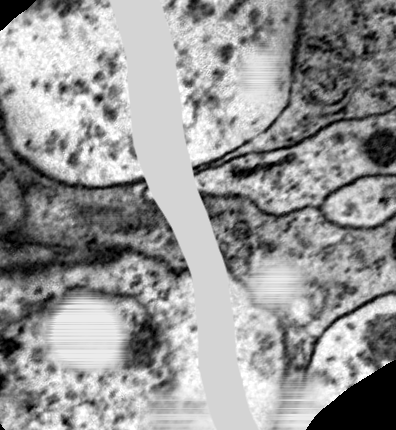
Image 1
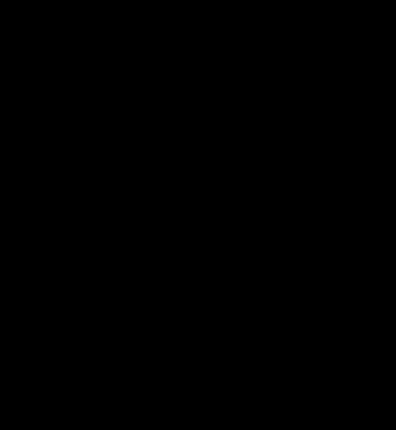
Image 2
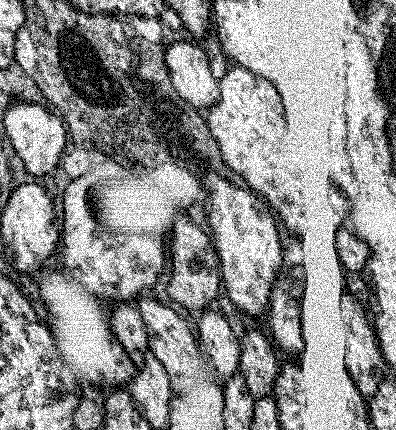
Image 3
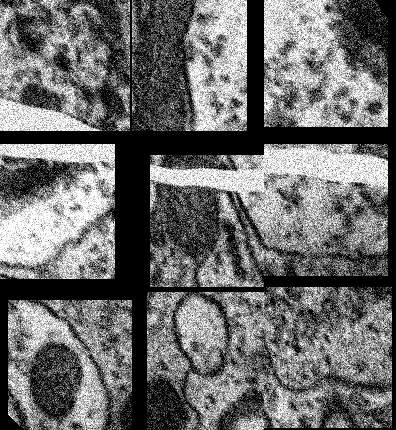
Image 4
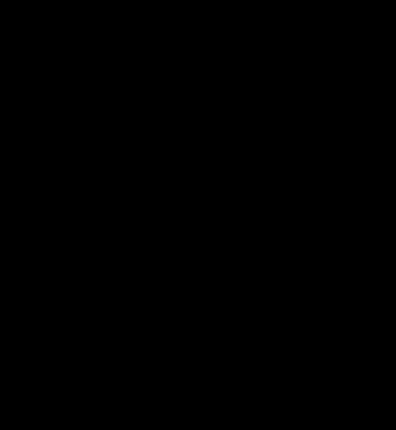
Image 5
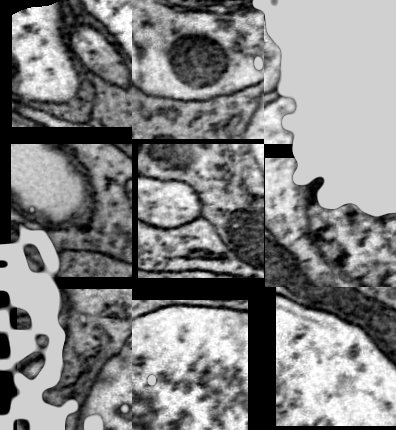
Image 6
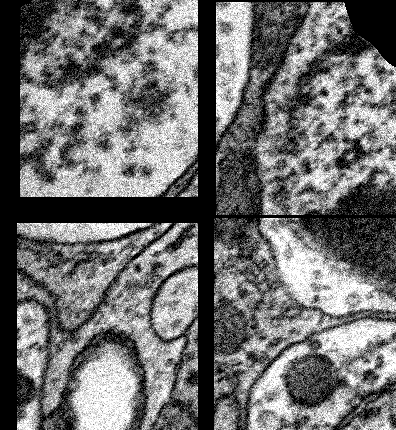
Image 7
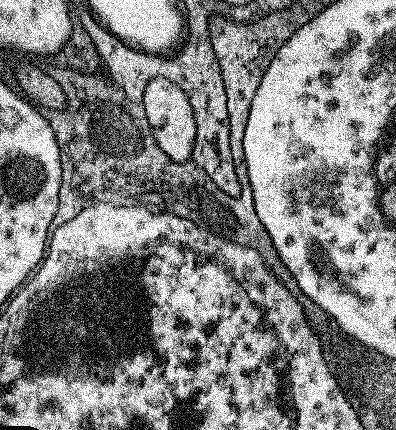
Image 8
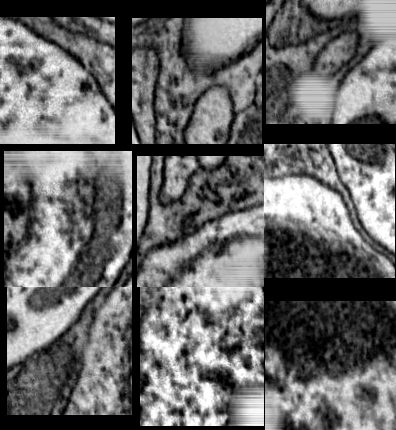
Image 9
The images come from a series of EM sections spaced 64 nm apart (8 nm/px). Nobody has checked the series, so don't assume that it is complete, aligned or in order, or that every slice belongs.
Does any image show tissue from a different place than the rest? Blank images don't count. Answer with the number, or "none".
3

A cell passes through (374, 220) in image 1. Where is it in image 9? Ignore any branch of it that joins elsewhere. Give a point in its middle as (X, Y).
(208, 130)

